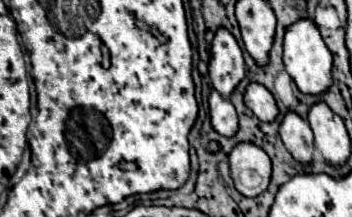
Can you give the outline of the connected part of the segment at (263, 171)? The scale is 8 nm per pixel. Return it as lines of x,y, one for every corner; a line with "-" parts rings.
240,142
228,154
234,186
244,196
258,196
270,182
270,158
254,142

